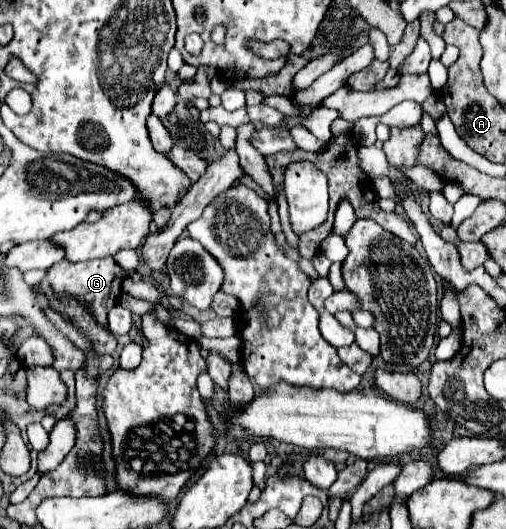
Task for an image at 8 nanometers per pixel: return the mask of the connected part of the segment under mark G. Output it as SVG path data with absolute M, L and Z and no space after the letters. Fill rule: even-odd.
M100 258L100 260L88 260L88 262L58 262L54 264L48 274L42 278L42 282L38 282L36 286L32 286L32 292L36 294L38 300L62 300L62 298L72 298L78 300L82 304L88 306L88 310L92 312L92 316L96 318L96 324L102 326L104 330L108 330L108 322L106 322L106 314L112 306L116 306L116 300L120 296L118 286L122 284L122 280L126 278L126 272L120 270L120 266L112 260L112 258Z

